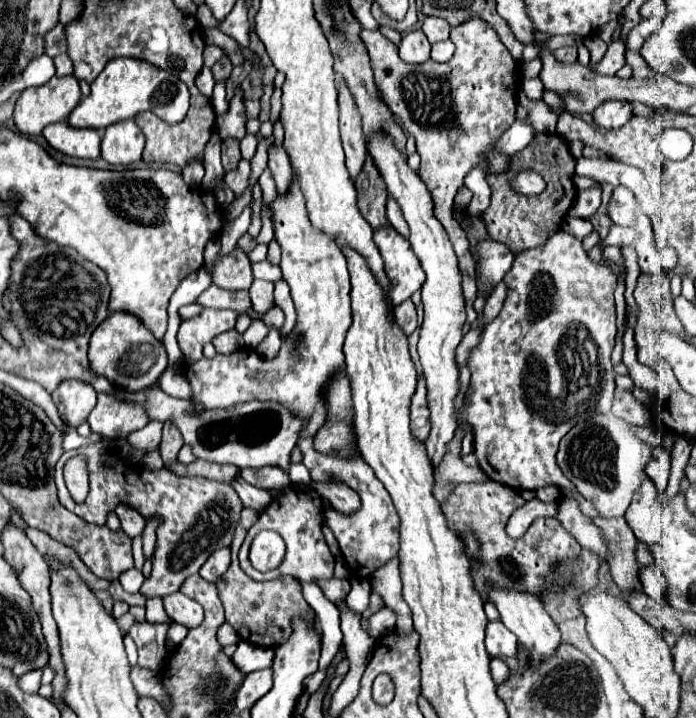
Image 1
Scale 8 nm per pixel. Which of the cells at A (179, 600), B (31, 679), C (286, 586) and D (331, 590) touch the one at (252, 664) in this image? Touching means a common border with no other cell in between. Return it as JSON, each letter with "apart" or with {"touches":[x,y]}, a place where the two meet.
{"A":"apart","B":"apart","C":{"touches":[256,643]},"D":"apart"}

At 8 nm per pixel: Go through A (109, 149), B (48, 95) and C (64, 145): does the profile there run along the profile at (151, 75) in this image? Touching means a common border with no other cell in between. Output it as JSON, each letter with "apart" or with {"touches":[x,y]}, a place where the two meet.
{"A":{"touches":[117,122]},"B":{"touches":[72,110]},"C":{"touches":[82,128]}}

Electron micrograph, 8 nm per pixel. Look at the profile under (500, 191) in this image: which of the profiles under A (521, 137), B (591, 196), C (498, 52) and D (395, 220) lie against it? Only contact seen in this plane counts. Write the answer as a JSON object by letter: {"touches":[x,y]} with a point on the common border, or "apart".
{"A":{"touches":[526,146]},"B":{"touches":[572,204]},"C":{"touches":[494,173]},"D":"apart"}

